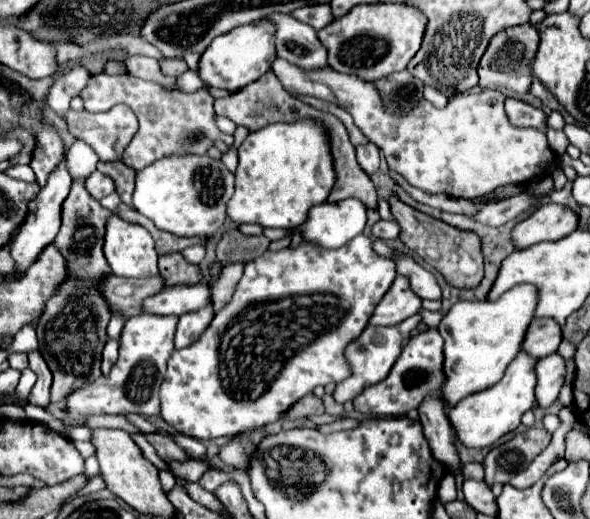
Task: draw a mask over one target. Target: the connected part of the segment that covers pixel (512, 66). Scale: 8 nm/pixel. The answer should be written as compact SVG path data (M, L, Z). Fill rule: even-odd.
M521 24L515 28L507 28L503 32L497 32L491 38L491 44L487 46L487 52L481 58L479 64L479 86L481 88L509 88L515 92L529 92L533 74L531 74L531 62L535 58L539 46L539 32L531 24ZM521 52L523 52L523 66L521 66Z

